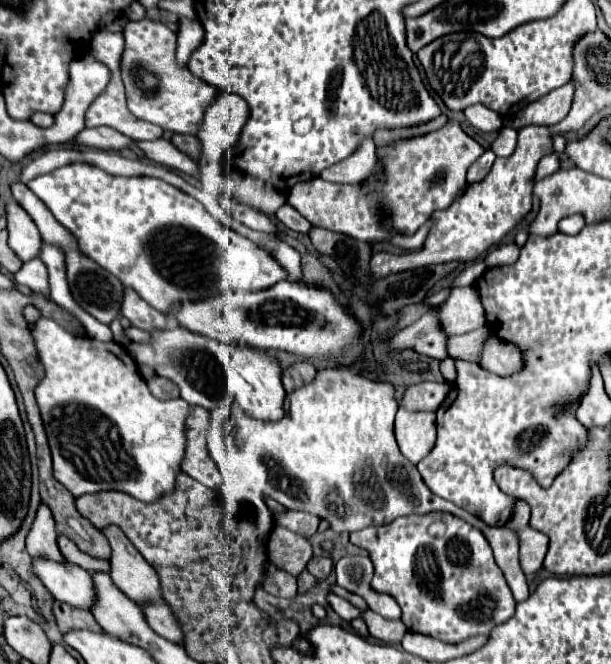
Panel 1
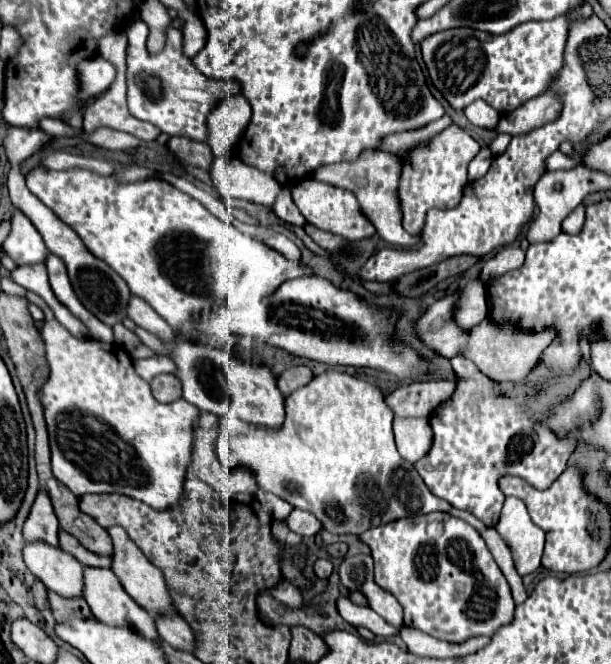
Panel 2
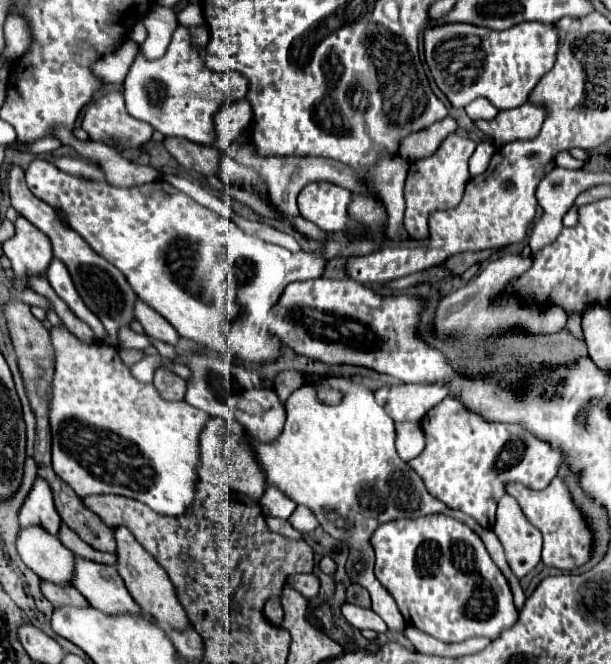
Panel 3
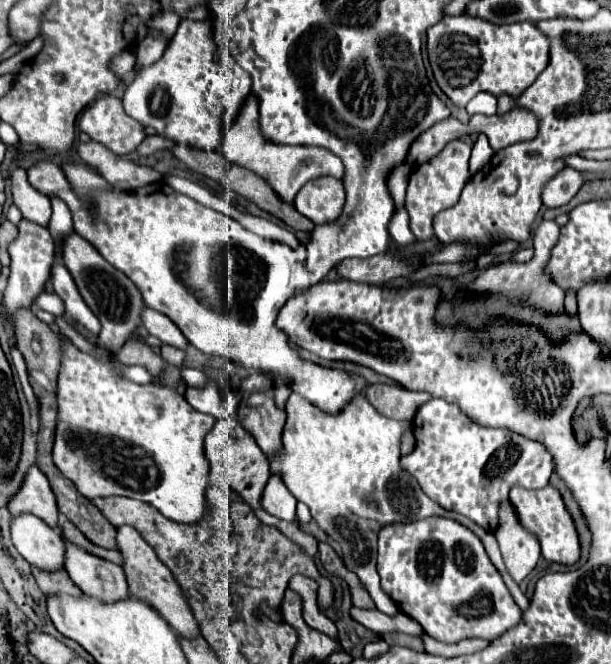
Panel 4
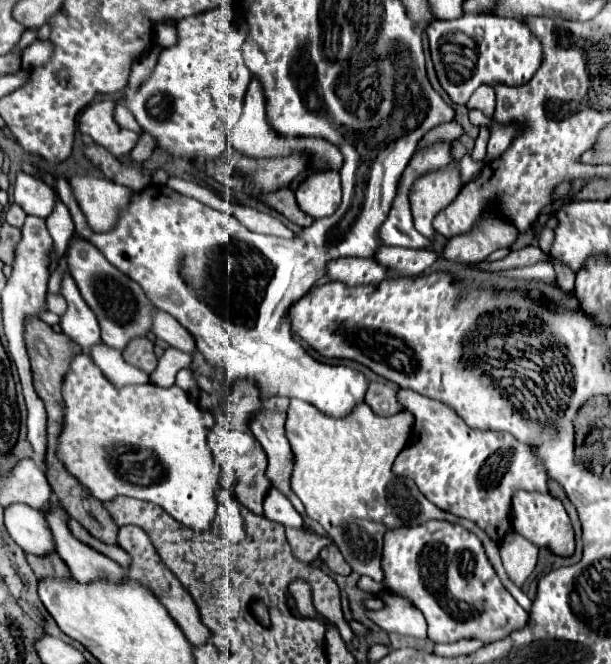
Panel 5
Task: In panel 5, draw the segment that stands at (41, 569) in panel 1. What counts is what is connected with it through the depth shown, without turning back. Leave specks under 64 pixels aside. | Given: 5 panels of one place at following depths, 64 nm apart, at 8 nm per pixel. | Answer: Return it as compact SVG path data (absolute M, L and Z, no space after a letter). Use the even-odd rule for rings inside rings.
M14 504L6 508L6 528L12 540L26 552L36 556L46 556L48 552L56 552L56 544L50 532L46 518L26 504Z

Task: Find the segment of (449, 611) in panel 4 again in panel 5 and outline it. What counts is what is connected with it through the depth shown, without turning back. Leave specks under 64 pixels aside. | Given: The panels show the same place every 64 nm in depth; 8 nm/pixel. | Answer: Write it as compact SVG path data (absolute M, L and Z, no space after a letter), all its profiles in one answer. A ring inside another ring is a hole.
M432 520L420 526L402 526L388 530L384 534L382 548L382 572L384 580L379 583L366 576L360 577L359 588L371 594L388 590L412 602L424 614L428 624L428 638L432 642L458 642L464 638L478 638L488 644L508 636L512 630L524 628L528 622L528 612L520 604L516 604L516 600L506 592L492 564L486 560L482 542L458 524L446 520Z

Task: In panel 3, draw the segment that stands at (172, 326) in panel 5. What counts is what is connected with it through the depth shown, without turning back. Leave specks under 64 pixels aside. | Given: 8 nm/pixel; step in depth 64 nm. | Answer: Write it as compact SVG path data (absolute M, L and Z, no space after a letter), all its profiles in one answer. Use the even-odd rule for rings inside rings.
M136 300L134 304L134 318L142 324L148 336L162 340L166 344L172 344L172 346L178 342L178 332L172 328L172 324L168 324L156 310L152 310L142 300Z

